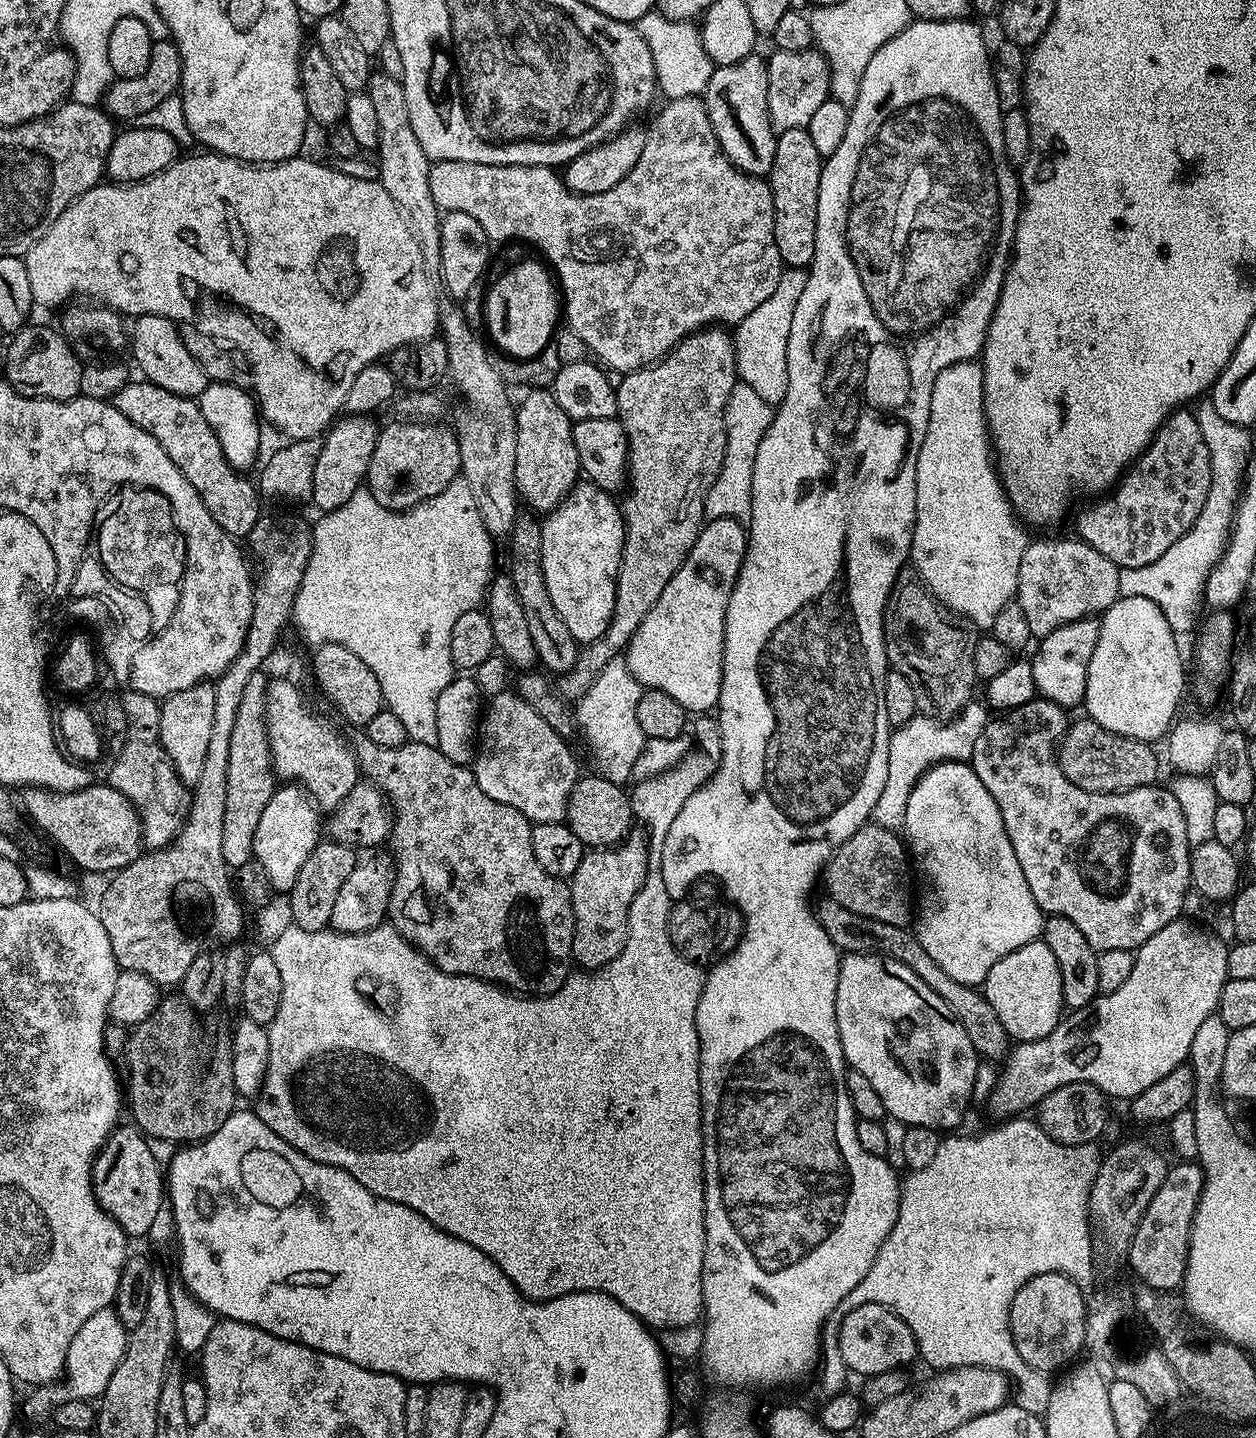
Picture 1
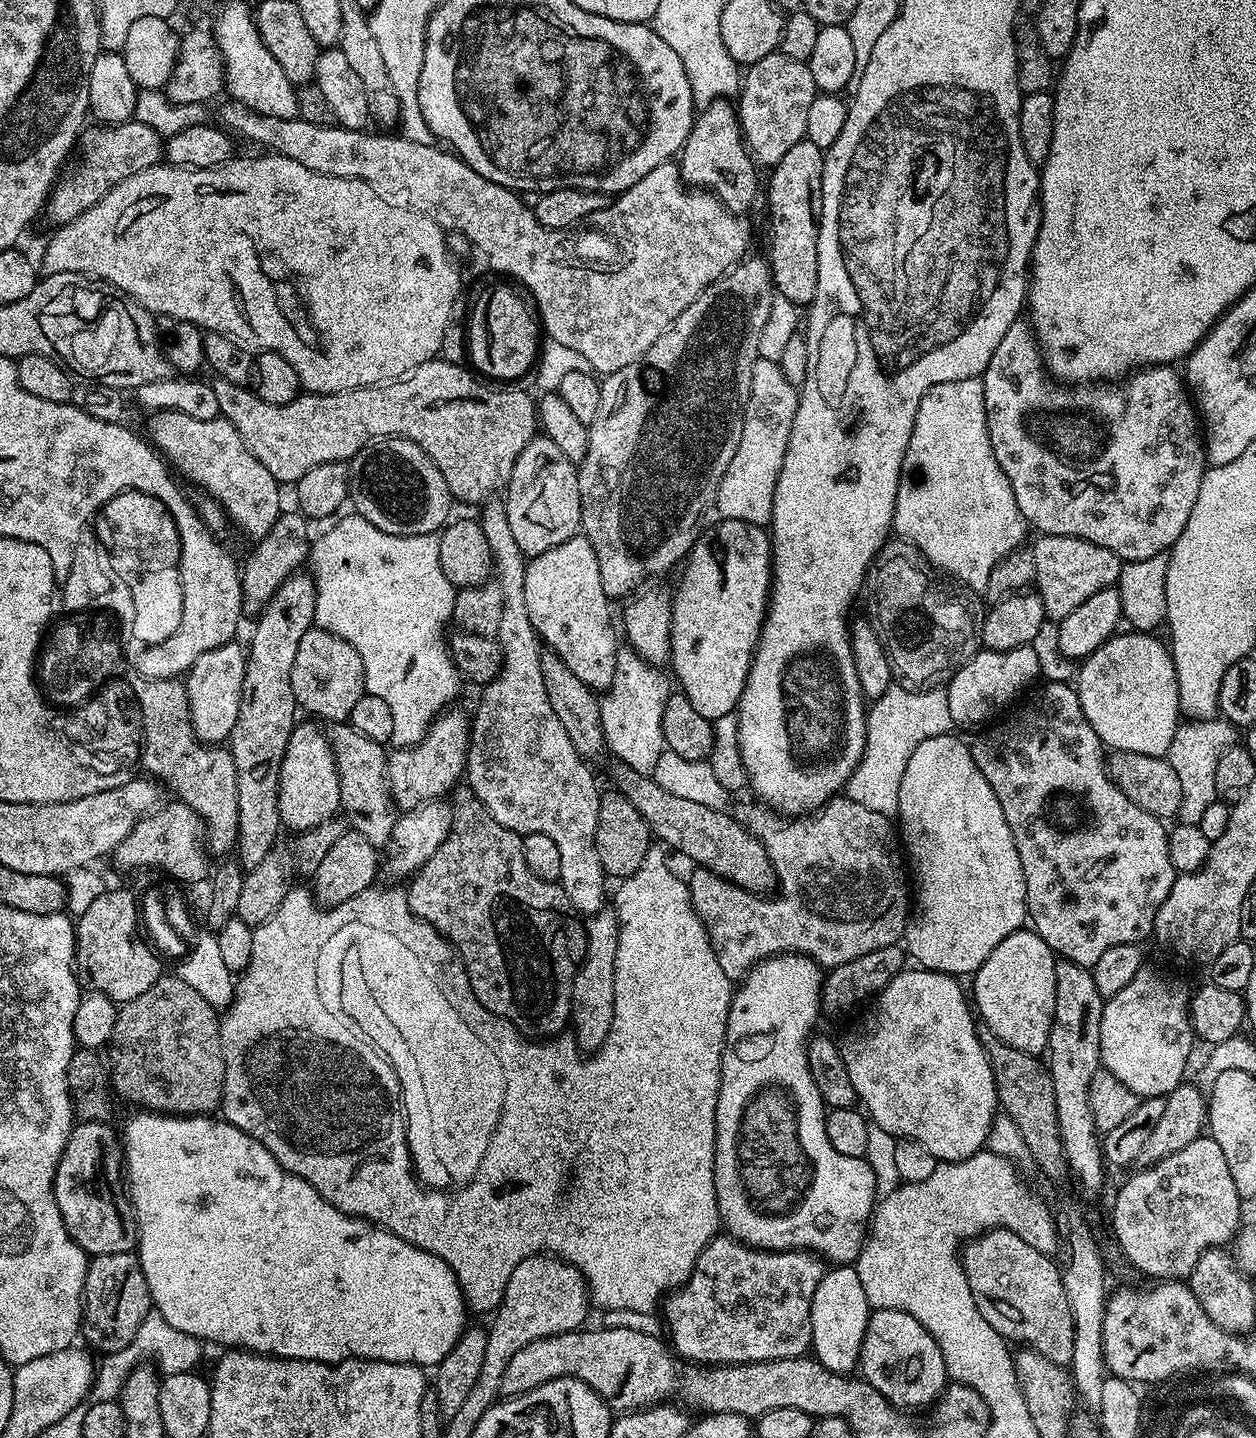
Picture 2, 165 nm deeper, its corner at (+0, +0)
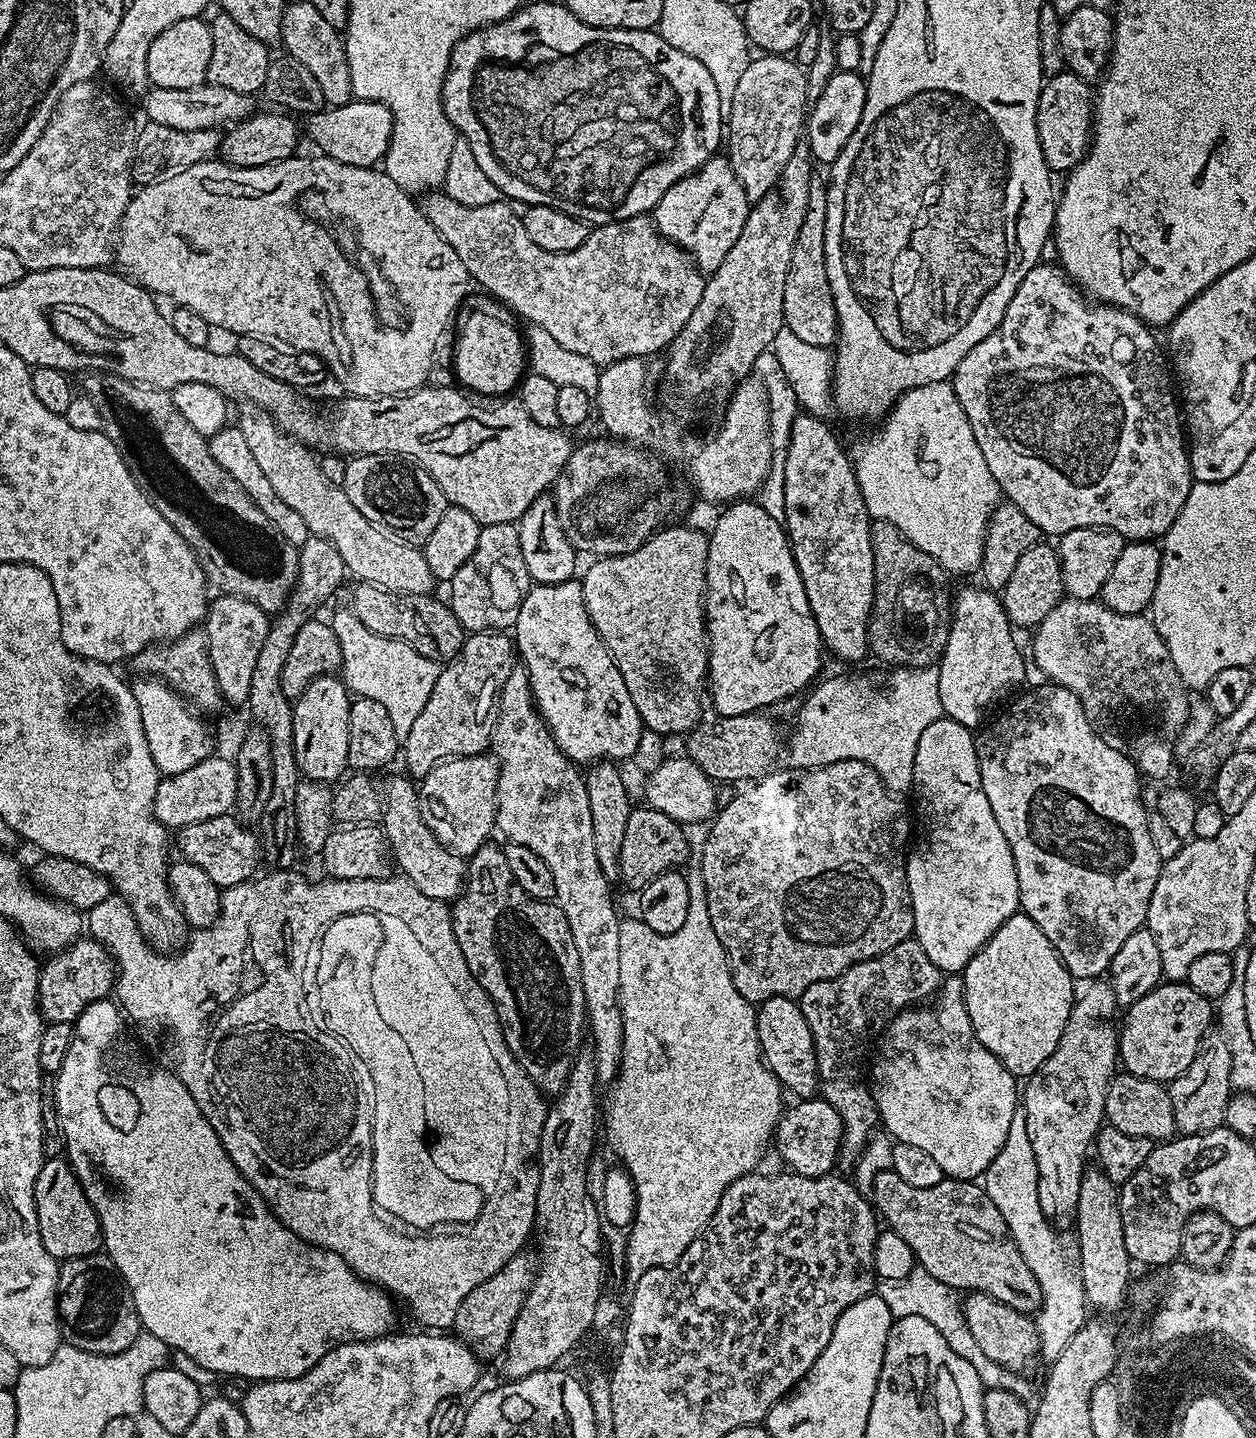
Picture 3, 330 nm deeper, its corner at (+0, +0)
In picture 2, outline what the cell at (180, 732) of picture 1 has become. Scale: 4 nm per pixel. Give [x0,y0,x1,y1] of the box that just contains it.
[186,642,246,746]

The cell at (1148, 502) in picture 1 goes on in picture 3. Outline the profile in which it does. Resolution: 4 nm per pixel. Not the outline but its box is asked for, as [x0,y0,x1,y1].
[950,264,1194,542]

